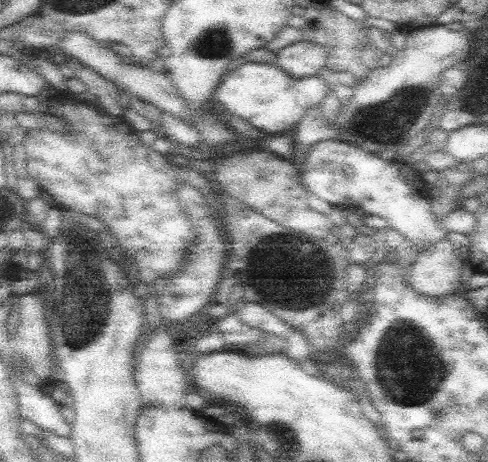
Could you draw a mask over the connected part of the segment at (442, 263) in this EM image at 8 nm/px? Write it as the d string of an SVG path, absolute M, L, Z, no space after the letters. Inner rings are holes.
M444 237L420 252L408 273L408 282L420 294L429 297L444 297L456 292L460 284L464 283L461 272L462 265L465 263L467 261L460 257L459 245L454 245L452 240Z

